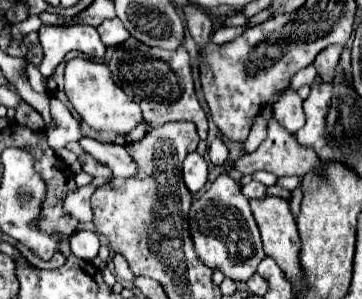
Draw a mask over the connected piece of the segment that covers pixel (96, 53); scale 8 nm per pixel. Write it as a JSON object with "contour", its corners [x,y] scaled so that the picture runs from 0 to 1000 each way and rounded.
{"contour":[[[199,84],[199,90],[110,90],[110,151],[122,164],[110,244],[133,264],[155,224],[171,211],[188,171],[221,171],[249,191],[282,197],[293,177],[293,151],[276,137],[276,117],[249,84]]]}

